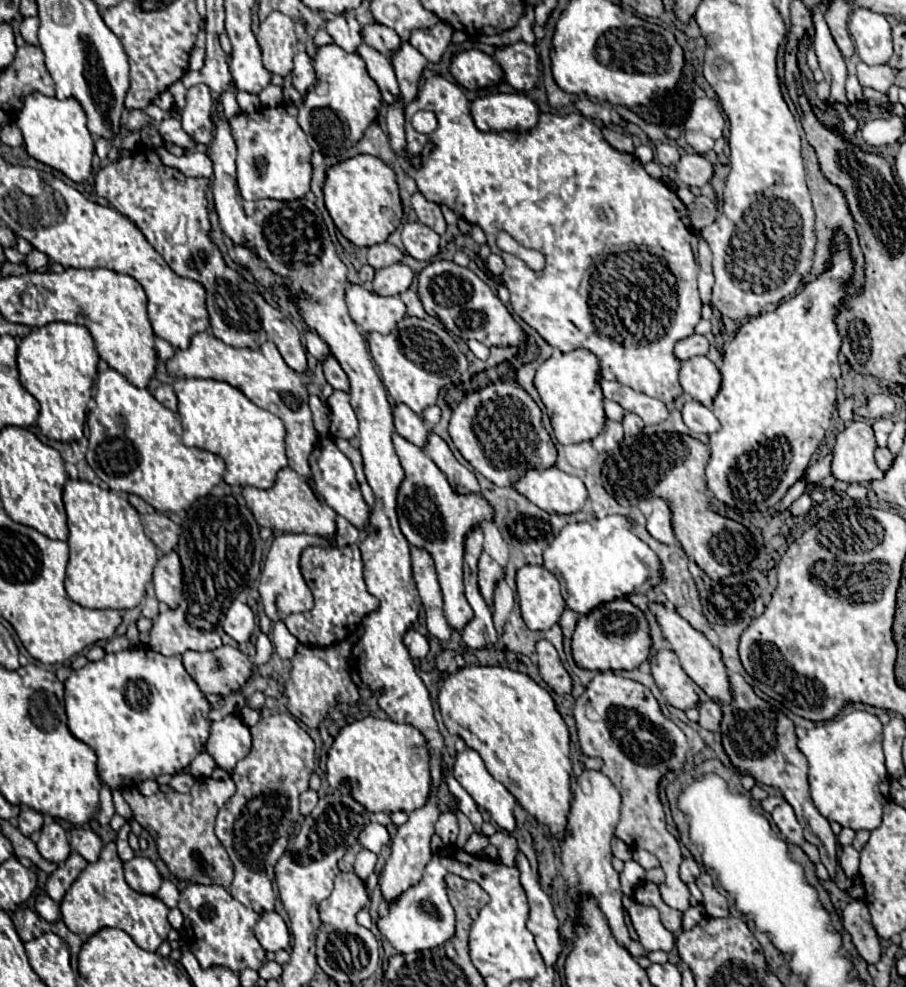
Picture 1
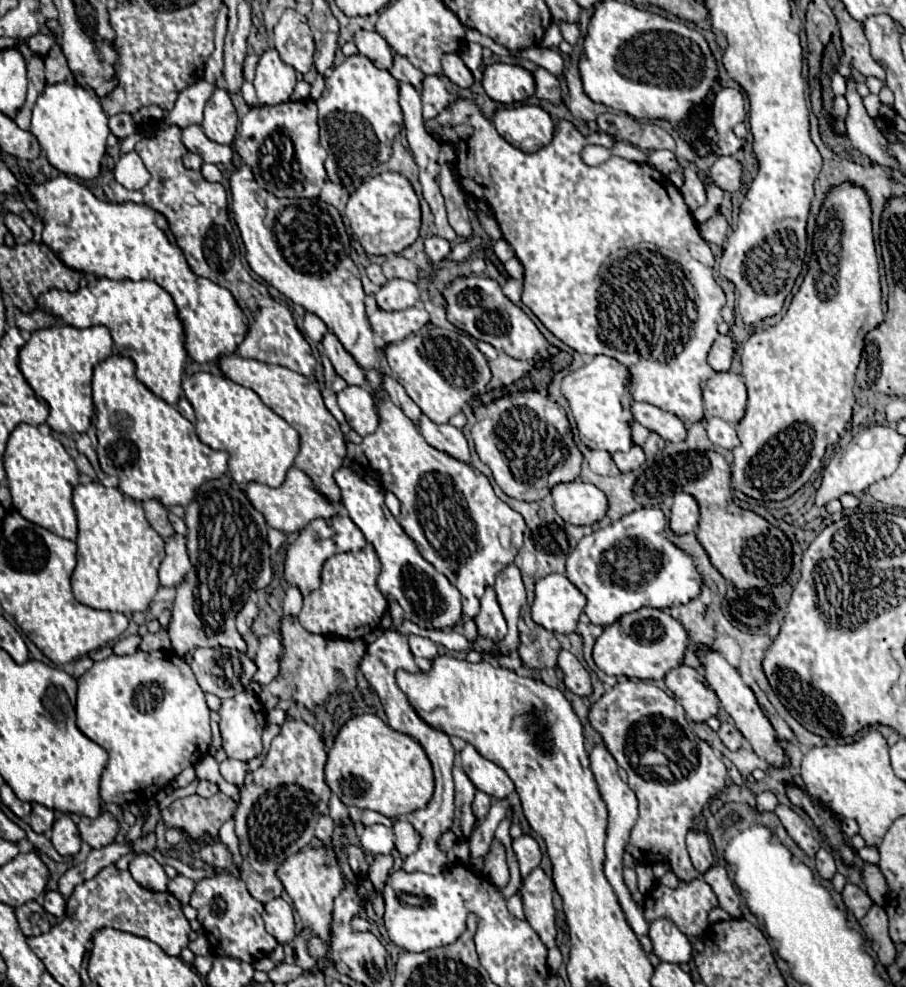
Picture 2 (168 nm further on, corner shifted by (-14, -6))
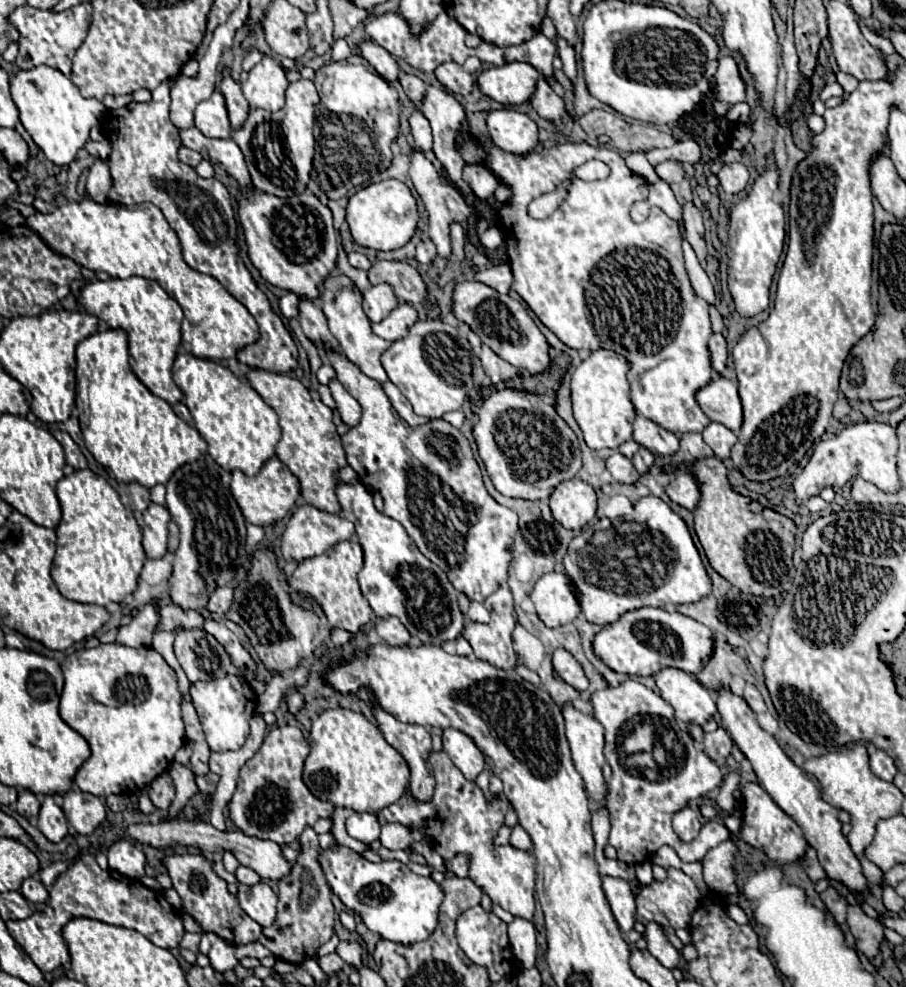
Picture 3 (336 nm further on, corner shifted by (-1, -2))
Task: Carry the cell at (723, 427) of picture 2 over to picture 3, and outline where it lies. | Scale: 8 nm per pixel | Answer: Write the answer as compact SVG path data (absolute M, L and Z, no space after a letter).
M710 423L704 431L702 431L704 441L712 447L714 455L720 457L722 461L730 459L730 449L734 447L734 443L738 441L738 437L724 425L720 423Z

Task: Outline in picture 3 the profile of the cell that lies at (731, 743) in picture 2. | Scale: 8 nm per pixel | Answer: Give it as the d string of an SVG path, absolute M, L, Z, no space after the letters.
M722 727L704 735L704 753L712 761L724 761L730 755L732 747L734 747L734 741L730 739L730 735Z

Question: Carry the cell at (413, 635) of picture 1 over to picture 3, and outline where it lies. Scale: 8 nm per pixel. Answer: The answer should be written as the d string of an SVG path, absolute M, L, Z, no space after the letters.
M384 617L378 619L376 623L376 633L388 643L388 645L408 645L410 633L406 631L406 627L400 623L398 617Z

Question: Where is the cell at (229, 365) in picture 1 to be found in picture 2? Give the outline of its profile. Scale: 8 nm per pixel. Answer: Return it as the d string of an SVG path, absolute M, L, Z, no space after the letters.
M235 353L219 357L217 369L233 383L253 389L269 409L273 409L279 417L283 417L291 427L295 427L299 431L301 451L295 459L295 467L301 469L303 473L307 473L311 477L313 485L331 503L339 503L339 487L333 479L333 471L337 471L343 465L343 457L347 455L347 449L345 449L345 439L339 429L339 423L327 411L319 389L301 373L295 373L281 365L261 363L257 359L243 359Z

